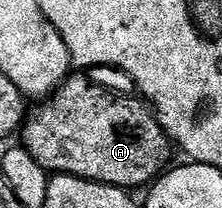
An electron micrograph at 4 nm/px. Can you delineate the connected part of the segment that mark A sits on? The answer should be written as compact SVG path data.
M78 71L66 78L66 81L59 87L58 92L53 94L49 99L43 100L39 109L31 108L26 118L25 125L20 130L21 144L28 151L28 155L32 155L32 159L36 159L36 163L40 163L40 167L44 167L46 172L51 175L67 173L73 177L79 177L85 181L95 181L101 185L114 185L117 189L134 191L137 185L143 187L149 186L171 164L170 148L172 142L170 136L162 129L162 124L158 121L158 114L141 96L133 95L134 97L125 97L122 93L113 93L110 89L105 89L98 81L93 81L93 76L87 75L85 72Z

